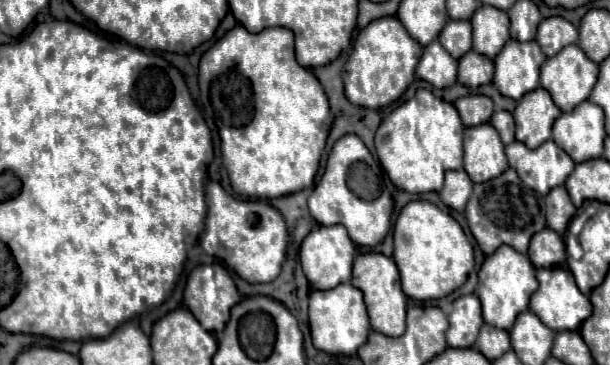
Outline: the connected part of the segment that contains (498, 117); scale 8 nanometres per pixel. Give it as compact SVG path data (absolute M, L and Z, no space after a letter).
M495 110L491 124L495 126L495 130L501 136L503 144L509 144L515 140L515 122L513 122L513 114L507 110Z

